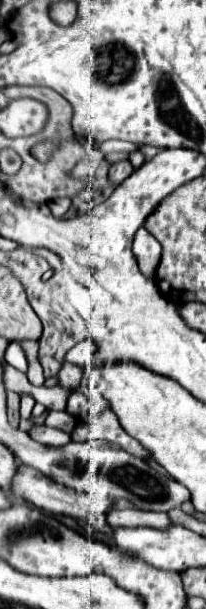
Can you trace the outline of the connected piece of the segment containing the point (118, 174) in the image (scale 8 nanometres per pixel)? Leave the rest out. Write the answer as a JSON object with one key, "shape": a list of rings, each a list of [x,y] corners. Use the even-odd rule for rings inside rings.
{"shape":[[[122,160],[122,162],[114,164],[114,166],[110,166],[110,170],[108,170],[108,180],[110,180],[112,186],[120,186],[132,172],[134,172],[132,164],[130,164],[128,160]]]}

